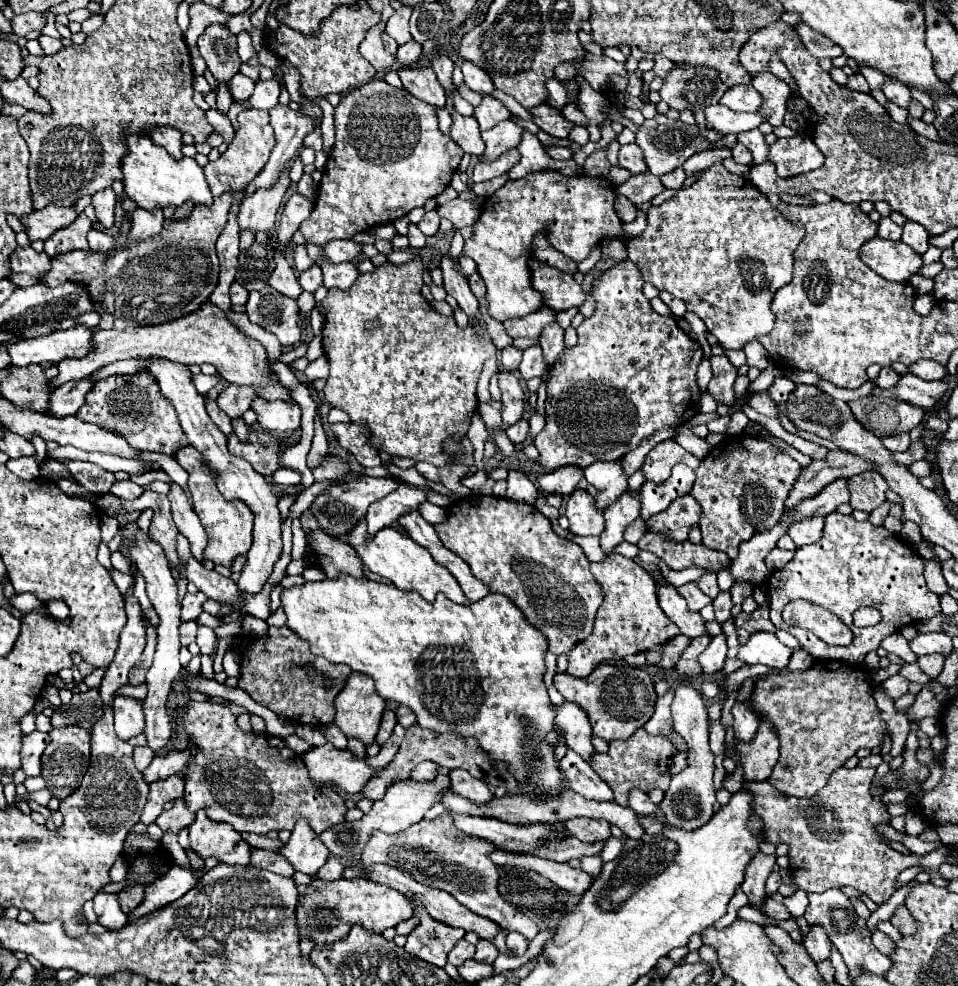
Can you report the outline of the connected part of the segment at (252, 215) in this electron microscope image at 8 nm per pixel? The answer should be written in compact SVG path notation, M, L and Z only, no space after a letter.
M291 161L285 165L281 173L281 181L273 189L259 189L251 197L241 201L239 215L237 215L237 223L241 229L251 229L253 233L259 233L259 231L269 233L273 229L277 219L277 209L281 207L283 195L291 183L287 173L289 165Z

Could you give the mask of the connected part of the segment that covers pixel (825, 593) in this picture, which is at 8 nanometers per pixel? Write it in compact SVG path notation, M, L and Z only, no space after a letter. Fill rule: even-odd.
M837 511L825 517L823 537L817 543L795 549L795 557L783 569L773 573L771 579L767 579L767 593L771 597L771 621L777 629L791 633L809 655L817 659L839 659L845 663L863 663L865 655L869 651L877 651L879 643L887 635L897 633L909 623L929 619L941 611L939 595L931 593L925 585L921 555L917 555L885 527L875 527L869 521L859 523L853 519L853 515L841 515ZM795 599L811 601L835 613L853 631L853 643L847 647L833 647L815 637L811 631L785 625L781 611ZM859 607L879 609L883 615L881 623L863 629L855 627L851 615Z

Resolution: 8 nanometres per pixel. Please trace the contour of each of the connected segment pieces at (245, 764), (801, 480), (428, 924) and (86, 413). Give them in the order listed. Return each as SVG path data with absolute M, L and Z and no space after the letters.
M189 703L185 717L185 731L189 733L189 739L197 745L197 757L193 757L191 765L185 769L185 801L189 811L207 809L207 817L213 821L223 821L233 825L237 831L249 831L257 835L267 835L271 829L293 829L299 819L309 821L311 829L319 835L325 829L339 825L345 821L347 805L341 795L337 795L333 789L317 791L309 777L305 777L305 763L297 753L293 753L283 739L273 737L269 733L257 735L257 733L243 733L237 723L235 715L229 711L229 707L221 703Z
M843 449L829 451L829 455L821 461L811 461L811 465L801 469L797 481L793 483L793 489L789 491L789 497L785 499L783 517L791 515L801 501L815 497L817 491L821 491L835 479L853 477L869 469L873 469L873 465L869 465L865 457L857 457L855 453L845 453Z
M409 897L409 903L413 905L413 915L419 917L419 925L407 935L405 951L437 967L445 967L449 951L459 939L463 939L465 931L441 925L441 921L433 921L433 917L421 909L421 901L415 897Z
M149 373L135 375L113 375L101 379L93 385L93 389L85 395L85 405L75 415L81 421L95 423L103 429L121 433L129 445L141 451L157 451L165 455L175 455L181 449L183 429L177 421L177 411L169 403L169 399L161 397L159 385L155 377Z

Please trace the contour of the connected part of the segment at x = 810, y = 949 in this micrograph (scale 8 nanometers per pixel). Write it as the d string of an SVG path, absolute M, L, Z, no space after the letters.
M813 925L803 941L803 947L807 949L807 953L813 961L823 961L831 955L833 943L831 943L829 935L821 929L821 925Z

